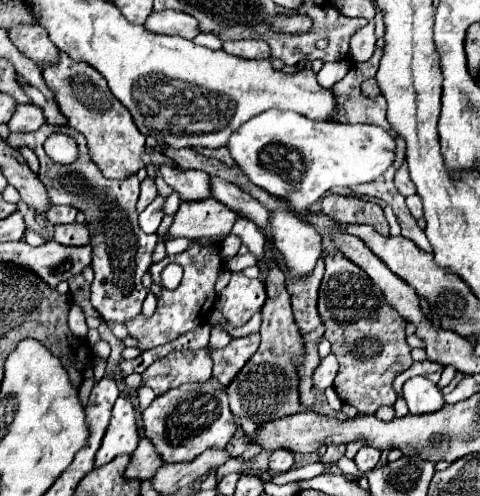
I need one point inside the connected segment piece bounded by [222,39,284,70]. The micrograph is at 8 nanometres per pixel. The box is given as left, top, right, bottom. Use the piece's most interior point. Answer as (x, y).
(247, 48)

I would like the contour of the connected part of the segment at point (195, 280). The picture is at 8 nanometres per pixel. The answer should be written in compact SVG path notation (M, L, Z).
M192 244L188 250L174 254L174 256L166 256L164 260L160 260L158 264L152 264L150 272L152 272L152 280L156 284L160 284L160 272L170 264L176 262L184 268L184 278L180 282L180 286L176 290L168 290L162 288L162 296L158 298L158 308L154 312L152 318L144 318L142 314L136 316L136 320L128 322L128 332L132 338L136 338L140 344L140 350L148 350L166 342L176 340L178 336L182 336L184 332L194 330L196 326L200 326L200 322L204 324L208 320L208 314L214 306L216 300L216 292L214 292L214 284L218 280L220 270L224 268L224 260L220 254L220 246L218 244Z

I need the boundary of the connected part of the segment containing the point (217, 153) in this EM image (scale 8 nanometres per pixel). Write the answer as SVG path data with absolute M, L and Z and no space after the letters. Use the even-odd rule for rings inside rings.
M198 148L198 152L204 154L204 156L210 156L210 158L218 158L220 162L224 162L224 164L228 164L228 166L236 166L236 162L234 162L234 158L230 156L228 148L216 148L216 150L210 150L210 148Z

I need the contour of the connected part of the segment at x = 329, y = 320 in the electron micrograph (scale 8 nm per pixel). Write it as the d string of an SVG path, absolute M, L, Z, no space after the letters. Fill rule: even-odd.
M326 254L326 272L318 290L318 312L326 326L324 336L332 344L340 370L334 390L342 402L358 408L360 414L374 414L382 404L394 404L394 378L412 364L410 346L406 344L406 320L380 298L380 288L342 254Z

